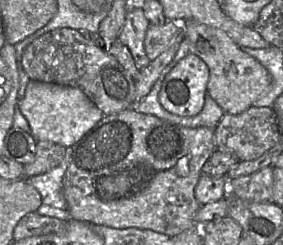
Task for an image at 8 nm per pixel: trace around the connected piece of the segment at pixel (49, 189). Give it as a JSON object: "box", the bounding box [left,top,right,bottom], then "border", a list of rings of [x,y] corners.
{"box":[27,147,71,209],"border":[[[71,147],[66,149],[67,152],[64,159],[57,167],[45,174],[33,176],[27,179],[27,182],[39,192],[42,204],[59,209],[67,208],[63,194],[63,178],[70,161]]]}

